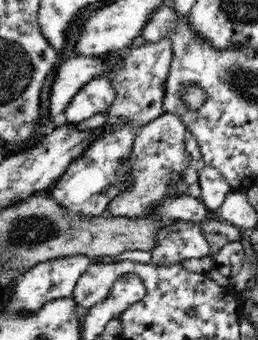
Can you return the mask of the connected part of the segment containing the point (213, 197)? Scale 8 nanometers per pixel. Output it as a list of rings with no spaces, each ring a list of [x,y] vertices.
[[[204,165],[200,170],[198,181],[201,188],[199,200],[209,210],[219,210],[227,193],[233,190],[223,175],[209,165]]]

